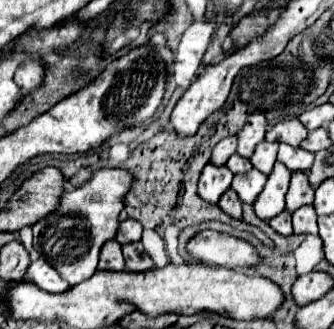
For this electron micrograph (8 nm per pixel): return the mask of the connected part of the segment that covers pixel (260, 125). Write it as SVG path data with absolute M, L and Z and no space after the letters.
M255 112L249 116L245 128L237 134L239 136L239 148L237 154L251 158L253 156L253 148L265 140L265 132L267 132L267 118L261 112Z

